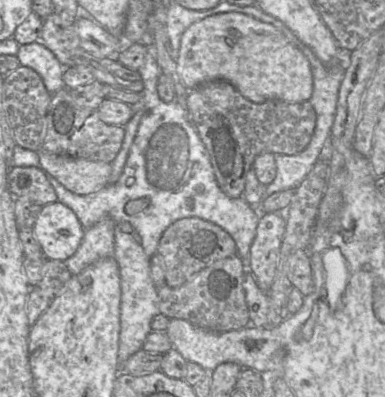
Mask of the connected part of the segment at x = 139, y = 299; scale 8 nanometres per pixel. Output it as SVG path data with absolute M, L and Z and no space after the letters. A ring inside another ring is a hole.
M147 33L147 41L140 42L149 46L143 65L137 70L144 84L144 89L140 93L142 101L139 105L143 114L119 179L96 193L77 195L67 190L53 176L45 172L47 180L56 192L57 201L73 210L84 229L92 227L104 218L111 218L116 225L114 257L119 266L121 284L120 333L118 341L118 364L120 368L124 366L130 356L142 349L146 337L152 331L152 318L160 313L157 290L151 278L151 259L155 253L158 253L159 242L165 230L175 221L187 217L199 217L219 225L234 239L237 254L243 260L246 271L246 269L249 269L250 247L255 238L261 215L257 208L252 207L246 202L249 175L251 170L254 170L253 167L247 173L245 188L241 197L231 198L220 189L215 178L209 153L189 117L187 108L176 100L166 103L159 97L157 82L162 72L155 59L155 52L152 50L151 34ZM139 198L148 198L148 206L134 215L127 214L125 211L127 203ZM188 199L193 200L192 205L187 204Z

